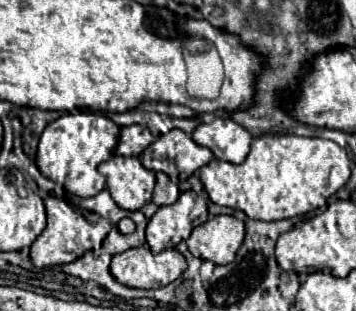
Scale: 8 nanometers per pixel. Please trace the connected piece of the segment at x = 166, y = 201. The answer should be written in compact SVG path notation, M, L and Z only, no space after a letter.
M157 173L157 185L153 191L153 203L155 205L173 205L179 197L179 187L165 175L165 173Z

